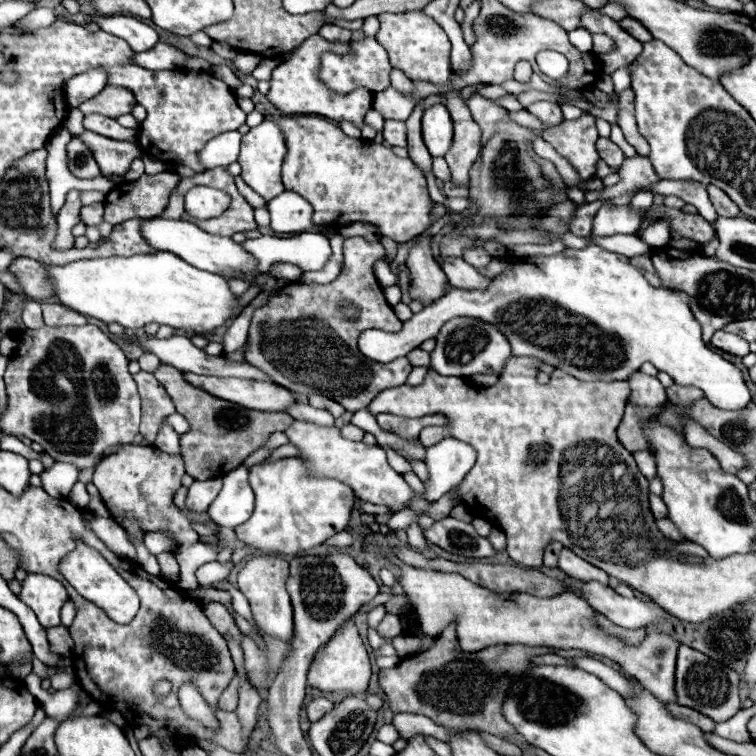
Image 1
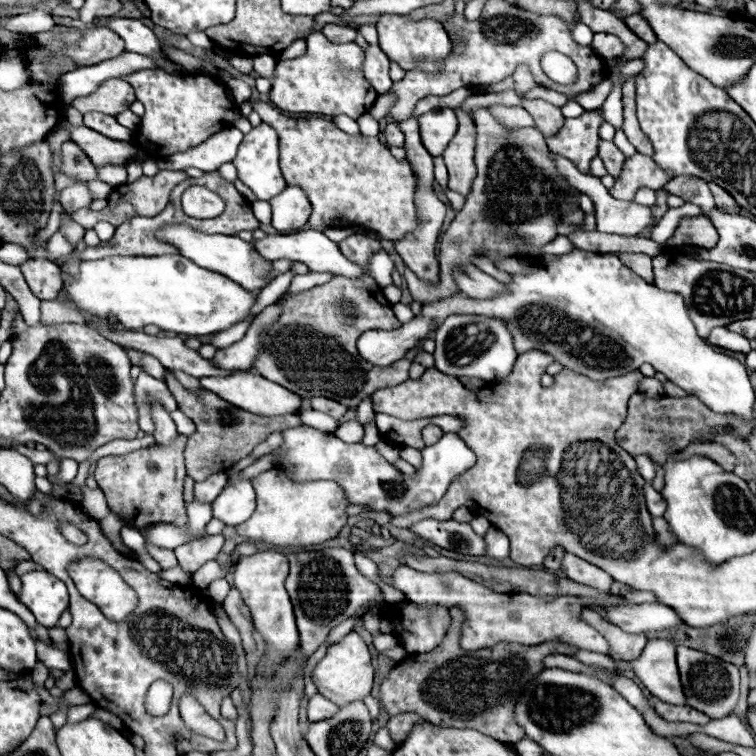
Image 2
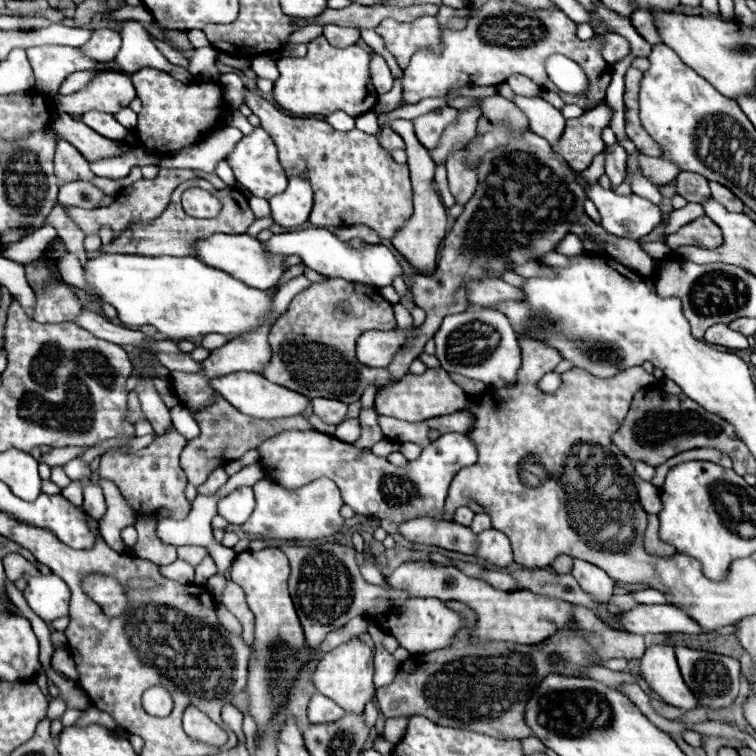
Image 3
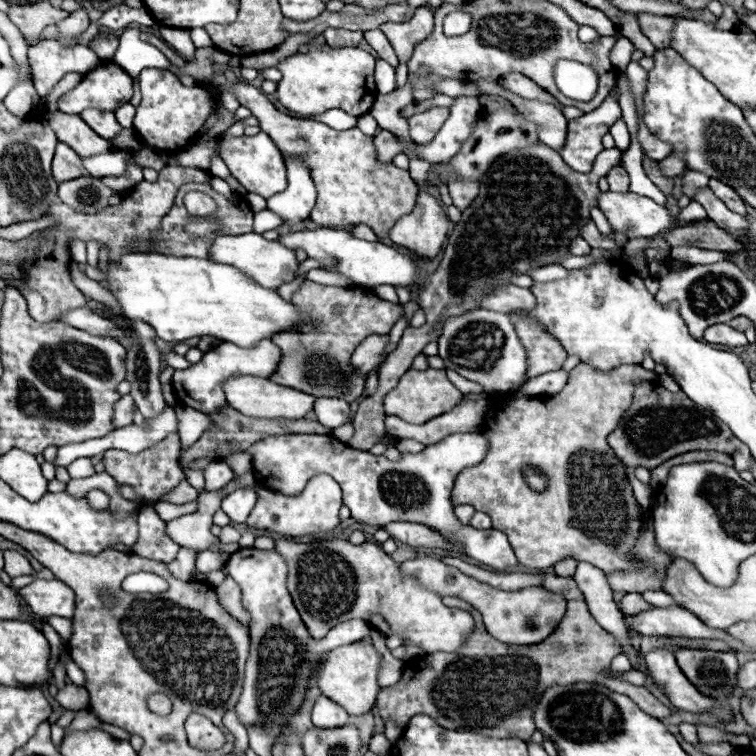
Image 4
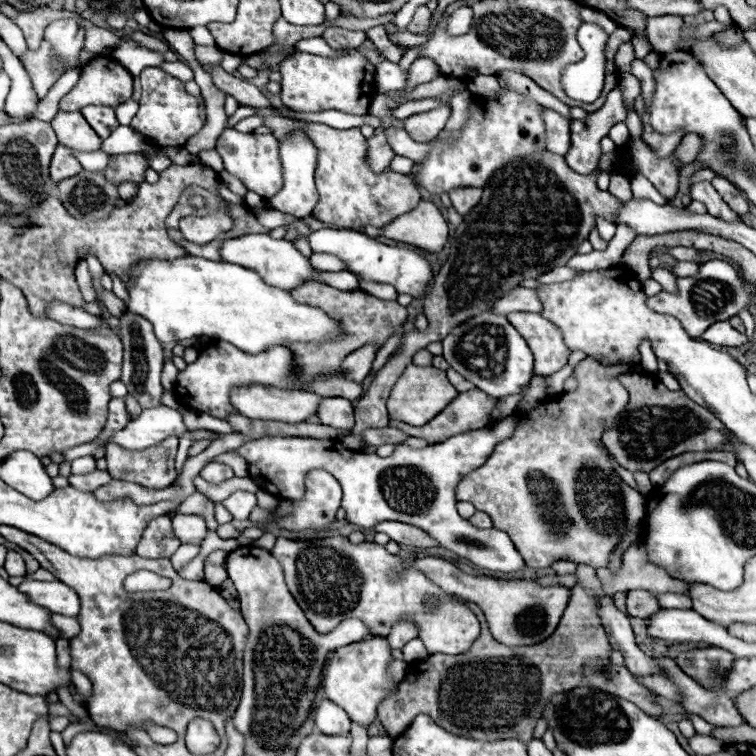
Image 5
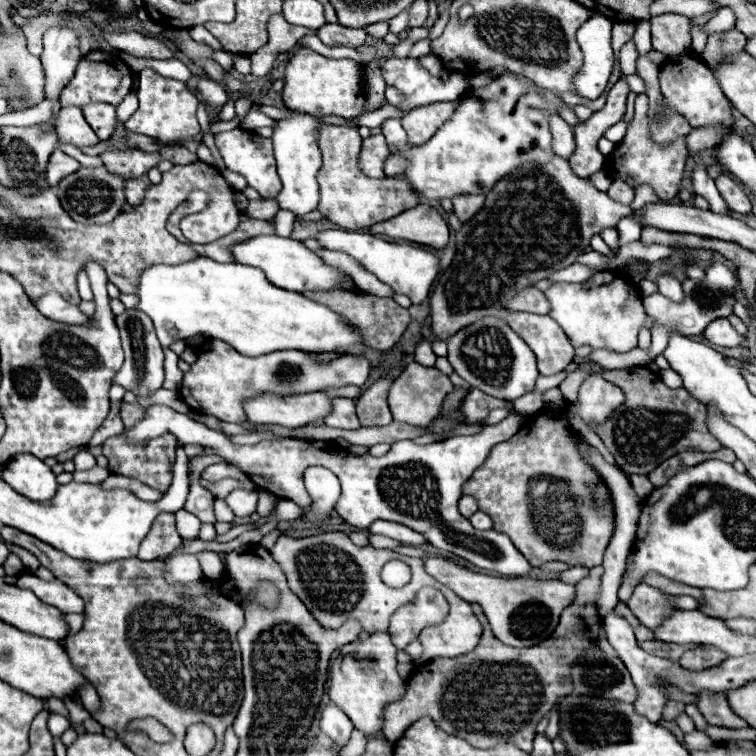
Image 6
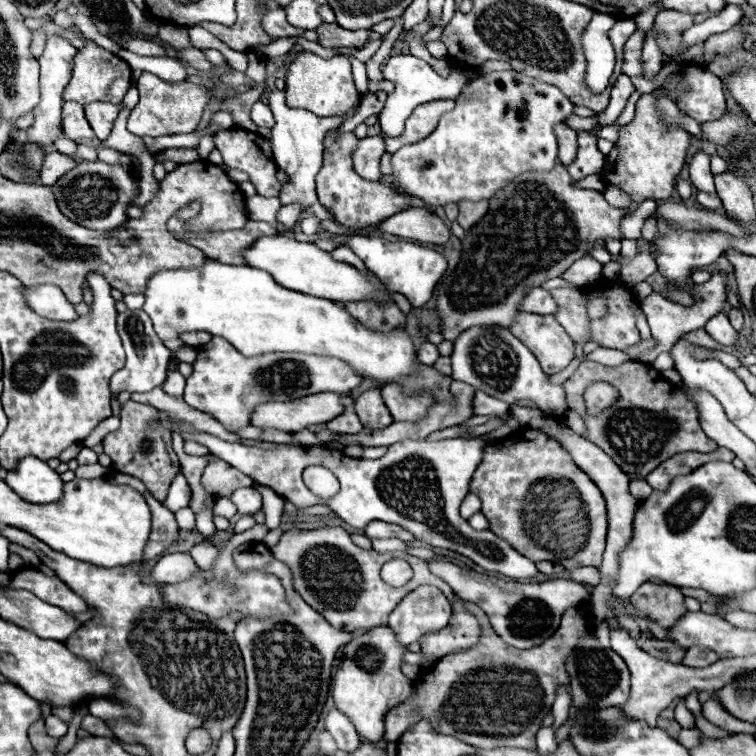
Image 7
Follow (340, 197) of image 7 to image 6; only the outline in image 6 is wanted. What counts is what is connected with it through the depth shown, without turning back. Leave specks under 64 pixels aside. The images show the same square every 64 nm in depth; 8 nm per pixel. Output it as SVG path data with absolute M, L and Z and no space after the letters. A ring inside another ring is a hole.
M322 126L318 144L322 148L322 162L324 162L318 172L318 186L320 186L318 210L330 222L348 230L370 228L372 224L402 214L402 210L410 210L418 206L418 194L410 188L406 180L398 180L398 178L374 180L360 172L358 152L362 146L362 138L358 134L358 128Z

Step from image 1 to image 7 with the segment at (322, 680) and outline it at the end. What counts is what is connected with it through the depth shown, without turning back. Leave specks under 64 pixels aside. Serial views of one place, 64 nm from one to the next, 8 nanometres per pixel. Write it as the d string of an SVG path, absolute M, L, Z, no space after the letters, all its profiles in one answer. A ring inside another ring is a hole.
M388 624L370 628L344 646L342 662L332 678L332 698L336 708L352 720L358 734L368 742L384 738L384 714L414 694L414 680L404 678L400 670L406 652L408 648L398 642Z

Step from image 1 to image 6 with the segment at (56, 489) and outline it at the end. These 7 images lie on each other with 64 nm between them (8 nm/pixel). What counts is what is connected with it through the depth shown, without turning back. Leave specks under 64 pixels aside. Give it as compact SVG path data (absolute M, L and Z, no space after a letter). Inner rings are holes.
M82 450L74 456L74 464L76 464L76 470L88 470L88 468L96 466L96 458L88 450Z

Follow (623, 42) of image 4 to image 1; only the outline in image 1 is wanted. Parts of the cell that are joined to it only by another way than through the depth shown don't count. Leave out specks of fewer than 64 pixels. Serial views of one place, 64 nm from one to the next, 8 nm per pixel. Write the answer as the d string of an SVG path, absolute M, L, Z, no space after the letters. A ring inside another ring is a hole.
M594 34L592 36L594 38L594 52L596 54L604 54L604 52L608 52L608 50L612 50L612 46L616 46L614 42L612 42L612 38L606 38L606 34Z

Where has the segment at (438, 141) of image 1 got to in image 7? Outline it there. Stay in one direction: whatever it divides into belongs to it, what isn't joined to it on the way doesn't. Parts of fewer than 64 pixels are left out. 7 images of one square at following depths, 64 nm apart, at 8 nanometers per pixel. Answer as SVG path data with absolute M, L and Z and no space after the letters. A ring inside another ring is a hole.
M432 100L432 102L426 102L426 104L418 106L410 114L410 118L406 120L406 130L404 130L402 136L398 136L398 138L384 136L386 152L392 154L404 144L412 144L412 142L418 142L418 140L426 138L438 126L440 116L444 112L452 110L452 106L454 106L454 100Z

